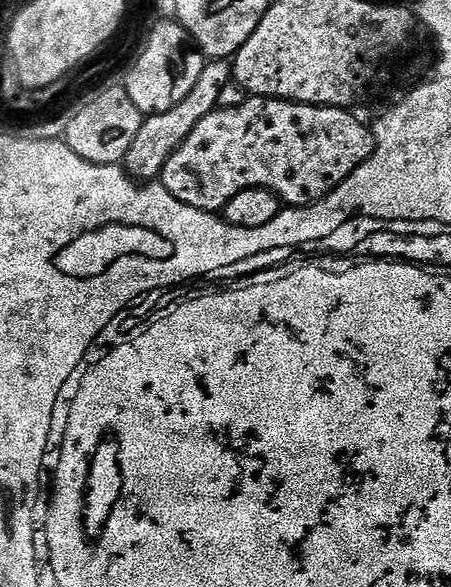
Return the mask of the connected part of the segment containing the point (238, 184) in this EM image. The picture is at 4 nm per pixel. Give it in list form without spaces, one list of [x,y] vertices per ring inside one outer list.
[[[249,96],[242,105],[230,108],[218,107],[211,114],[207,114],[207,118],[203,118],[203,122],[199,122],[199,126],[195,126],[195,130],[191,130],[191,134],[187,134],[187,138],[177,147],[175,154],[171,154],[171,158],[167,158],[167,166],[163,166],[159,183],[168,192],[175,194],[175,198],[179,198],[179,202],[214,214],[224,210],[231,202],[231,198],[235,198],[235,194],[248,188],[265,188],[268,192],[276,194],[282,205],[292,206],[298,210],[308,209],[313,206],[309,204],[315,203],[316,200],[324,201],[329,192],[338,188],[359,166],[363,166],[363,162],[367,162],[367,158],[371,158],[371,154],[375,150],[377,137],[374,129],[372,127],[369,129],[359,117],[352,116],[351,113],[352,111],[343,108],[324,108],[318,104],[296,104],[294,100],[276,100],[270,96]]]

